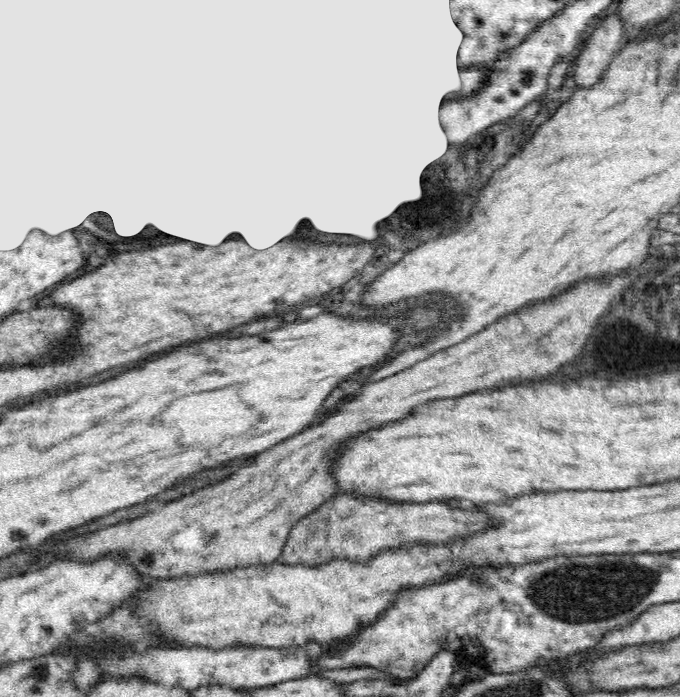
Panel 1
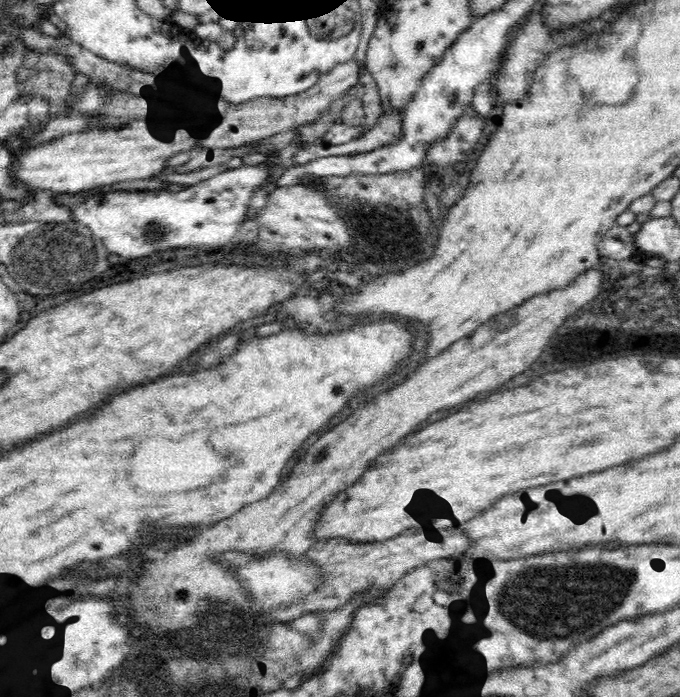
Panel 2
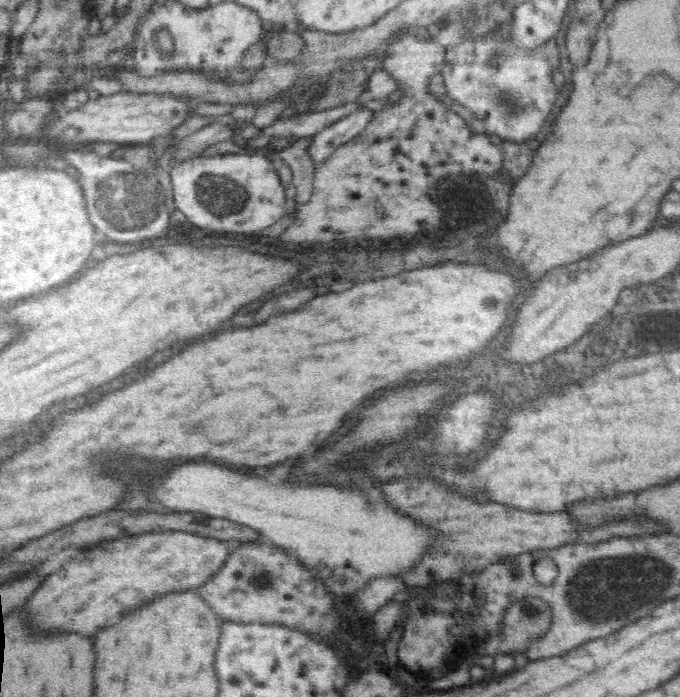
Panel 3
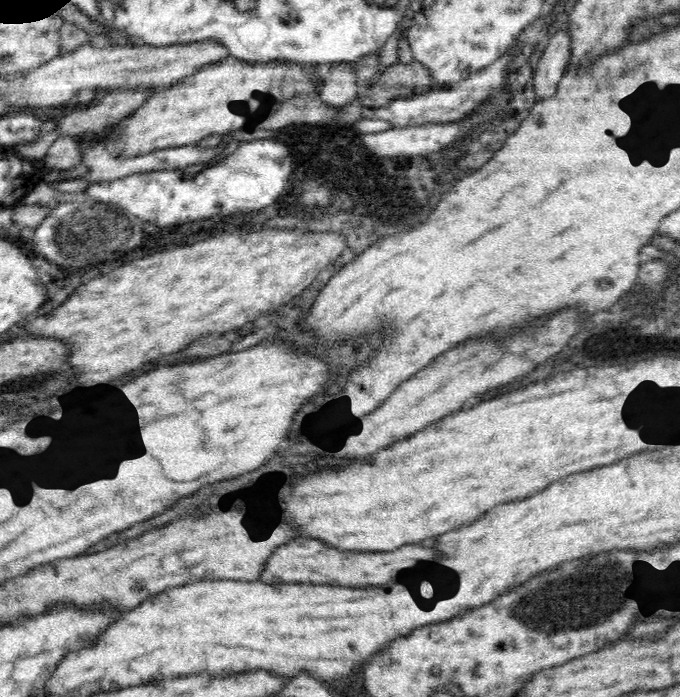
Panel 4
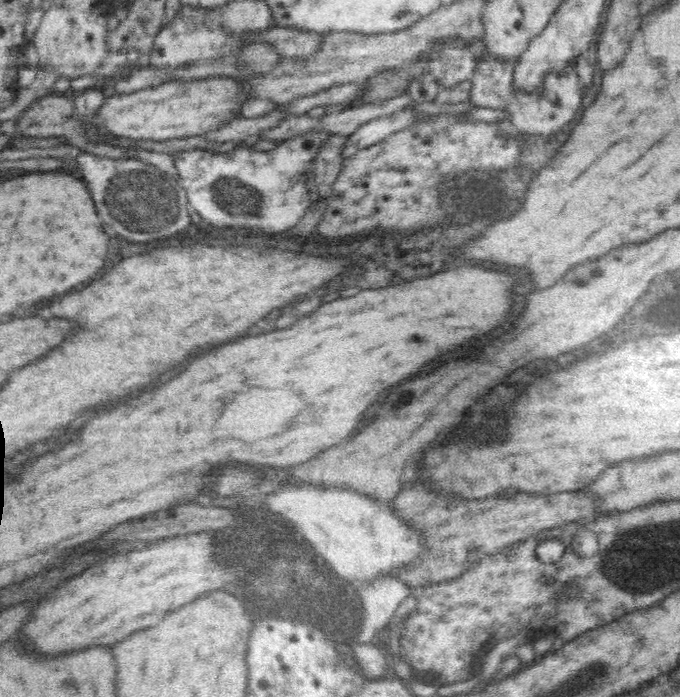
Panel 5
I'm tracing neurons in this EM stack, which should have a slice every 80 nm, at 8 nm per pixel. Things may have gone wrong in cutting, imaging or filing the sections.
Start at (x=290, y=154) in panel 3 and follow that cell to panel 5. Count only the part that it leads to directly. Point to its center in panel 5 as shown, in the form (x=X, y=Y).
(x=329, y=165)

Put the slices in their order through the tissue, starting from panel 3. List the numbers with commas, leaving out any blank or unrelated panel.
3, 5, 2, 1, 4

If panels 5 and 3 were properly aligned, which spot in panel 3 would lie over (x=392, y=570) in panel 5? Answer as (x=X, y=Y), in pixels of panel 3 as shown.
(x=373, y=567)

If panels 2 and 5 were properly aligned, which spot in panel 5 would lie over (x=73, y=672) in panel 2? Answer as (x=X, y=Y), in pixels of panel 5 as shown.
(x=139, y=619)

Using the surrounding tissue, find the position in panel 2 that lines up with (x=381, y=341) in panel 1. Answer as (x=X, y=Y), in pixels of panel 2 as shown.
(x=330, y=386)

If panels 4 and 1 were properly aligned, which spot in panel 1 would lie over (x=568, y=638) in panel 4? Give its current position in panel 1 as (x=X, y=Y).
(x=579, y=629)

